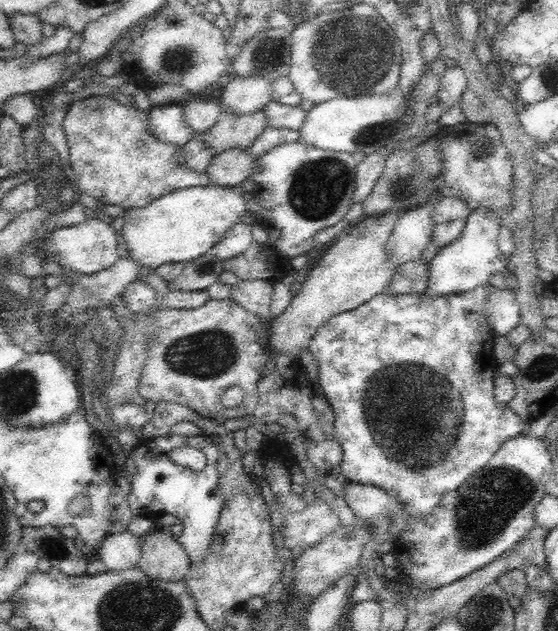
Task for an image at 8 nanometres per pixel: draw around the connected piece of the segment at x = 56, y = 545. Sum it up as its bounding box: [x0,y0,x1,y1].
[20,526,91,576]

